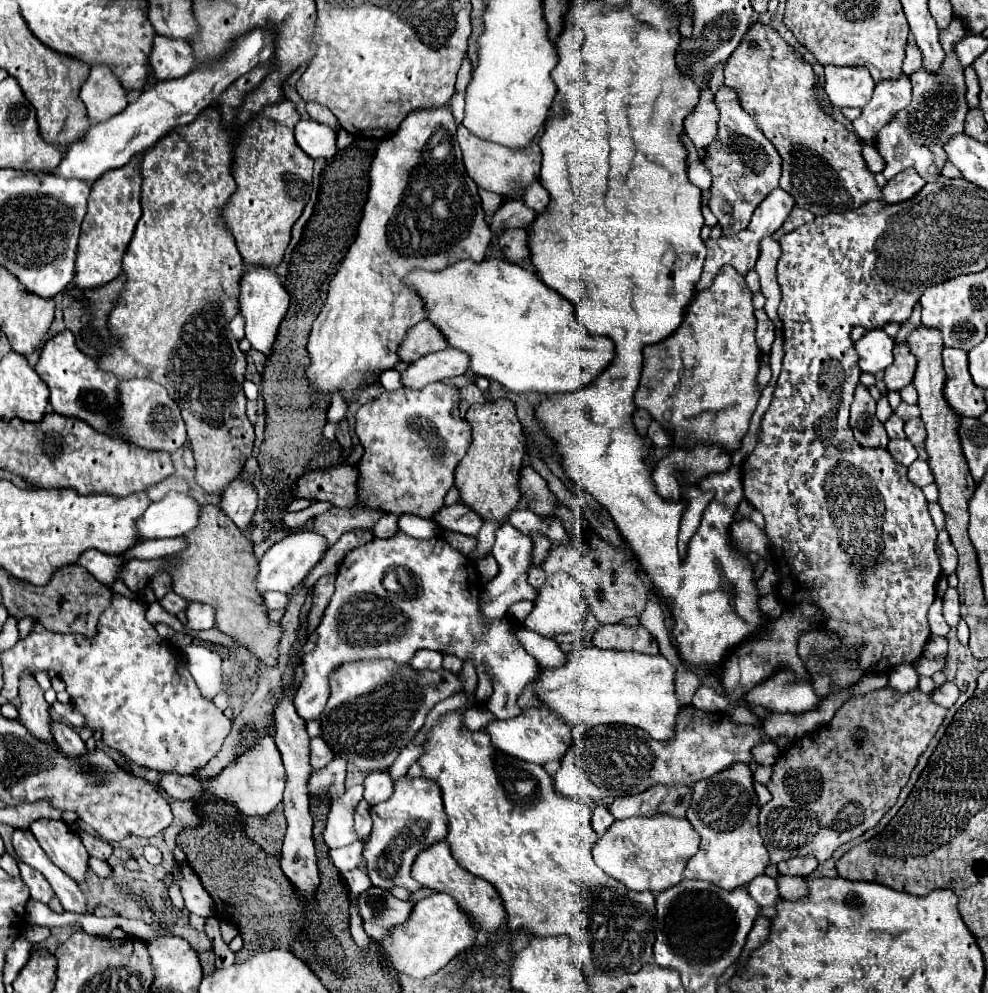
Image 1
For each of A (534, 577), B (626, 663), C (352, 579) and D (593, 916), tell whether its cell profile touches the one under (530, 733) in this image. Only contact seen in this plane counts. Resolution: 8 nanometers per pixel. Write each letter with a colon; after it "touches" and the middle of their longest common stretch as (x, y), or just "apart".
A: apart
B: touches (557, 716)
C: touches (510, 718)
D: touches (507, 754)

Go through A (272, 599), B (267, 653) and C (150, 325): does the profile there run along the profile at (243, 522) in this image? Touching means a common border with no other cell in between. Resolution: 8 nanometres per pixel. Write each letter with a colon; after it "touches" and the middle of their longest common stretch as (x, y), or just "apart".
A: apart
B: touches (230, 520)
C: touches (229, 484)

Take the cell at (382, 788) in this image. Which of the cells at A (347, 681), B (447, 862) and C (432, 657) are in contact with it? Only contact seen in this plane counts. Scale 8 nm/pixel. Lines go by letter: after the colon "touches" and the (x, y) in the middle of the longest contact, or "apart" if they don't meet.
A: touches (378, 770)
B: apart
C: apart

